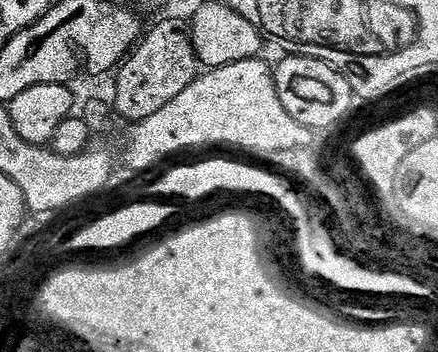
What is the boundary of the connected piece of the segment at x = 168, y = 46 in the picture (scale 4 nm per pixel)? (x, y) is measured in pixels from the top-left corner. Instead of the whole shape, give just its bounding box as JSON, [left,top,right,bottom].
[113,18,201,124]

